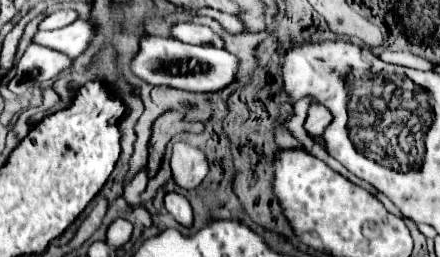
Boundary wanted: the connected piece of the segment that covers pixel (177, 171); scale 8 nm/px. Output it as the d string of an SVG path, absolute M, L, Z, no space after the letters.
M186 142L174 144L170 168L172 168L172 180L176 182L176 186L184 190L190 190L190 186L198 186L208 174L208 162L202 150L192 148Z

